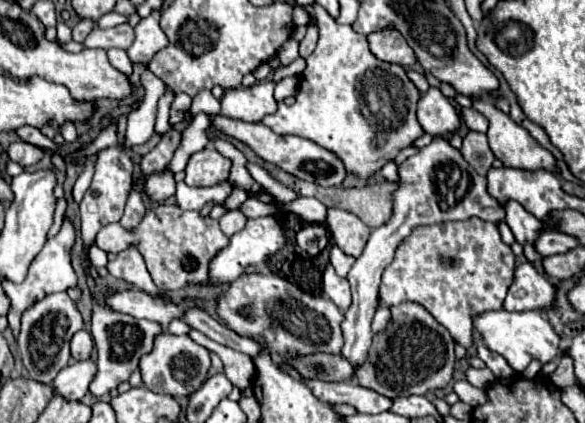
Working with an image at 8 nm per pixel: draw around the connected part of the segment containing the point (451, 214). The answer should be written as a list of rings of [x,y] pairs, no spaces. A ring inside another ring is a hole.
[[[436,136],[428,146],[420,148],[414,156],[410,156],[406,162],[402,162],[398,166],[398,176],[400,176],[400,180],[398,180],[398,188],[394,192],[392,216],[388,218],[388,222],[384,226],[372,230],[362,256],[356,258],[356,264],[352,266],[352,270],[346,276],[352,286],[352,306],[344,312],[344,322],[342,322],[344,346],[342,346],[340,354],[352,364],[354,372],[364,364],[366,352],[372,344],[374,334],[370,330],[370,320],[380,306],[380,296],[378,296],[380,278],[382,278],[384,268],[394,258],[398,244],[402,244],[402,240],[406,240],[406,236],[410,236],[410,232],[414,232],[414,228],[428,226],[428,224],[438,224],[438,222],[448,222],[448,220],[466,220],[472,216],[478,216],[492,224],[498,224],[504,220],[502,206],[498,204],[498,200],[494,200],[488,194],[486,178],[480,176],[478,172],[474,172],[474,168],[470,168],[470,164],[466,164],[466,160],[462,158],[460,150],[450,146],[450,142],[440,136]],[[452,168],[460,170],[460,176],[462,176],[462,172],[468,172],[468,176],[470,176],[470,184],[462,198],[454,196],[454,188],[458,186],[460,178],[452,178]]]

